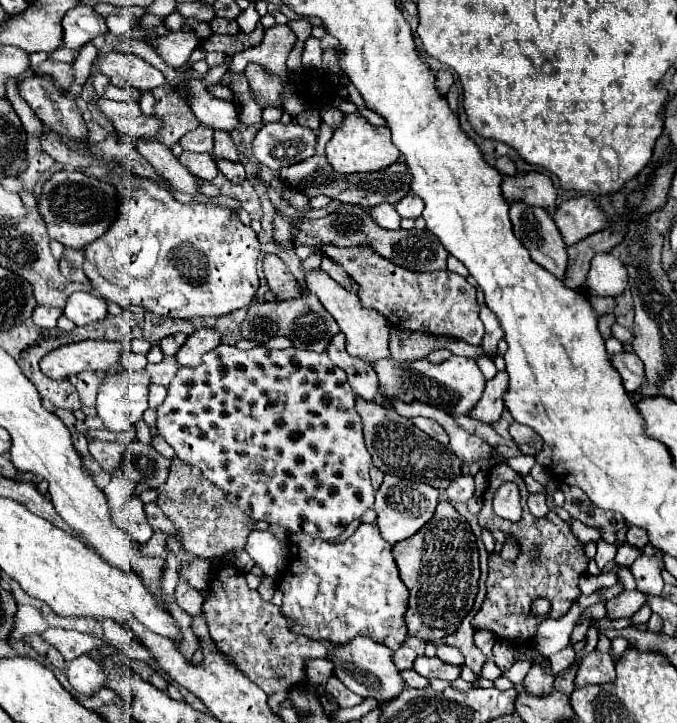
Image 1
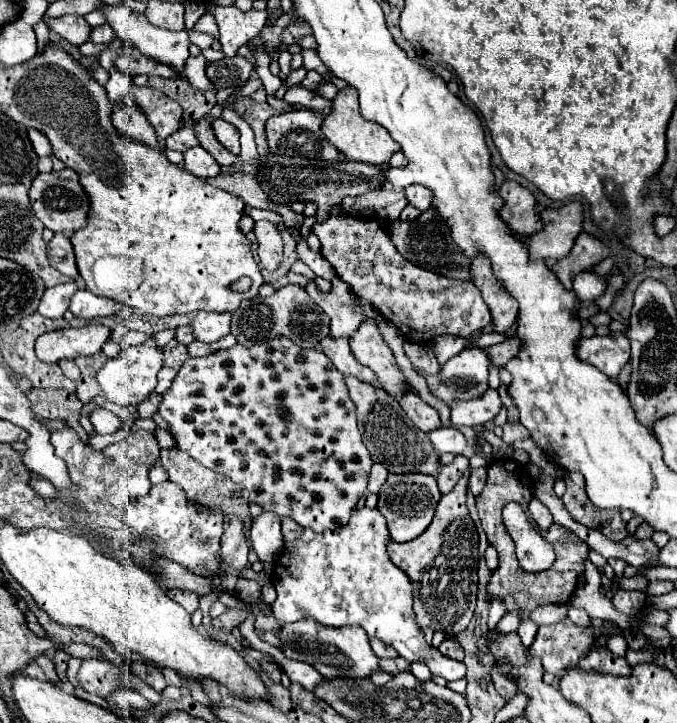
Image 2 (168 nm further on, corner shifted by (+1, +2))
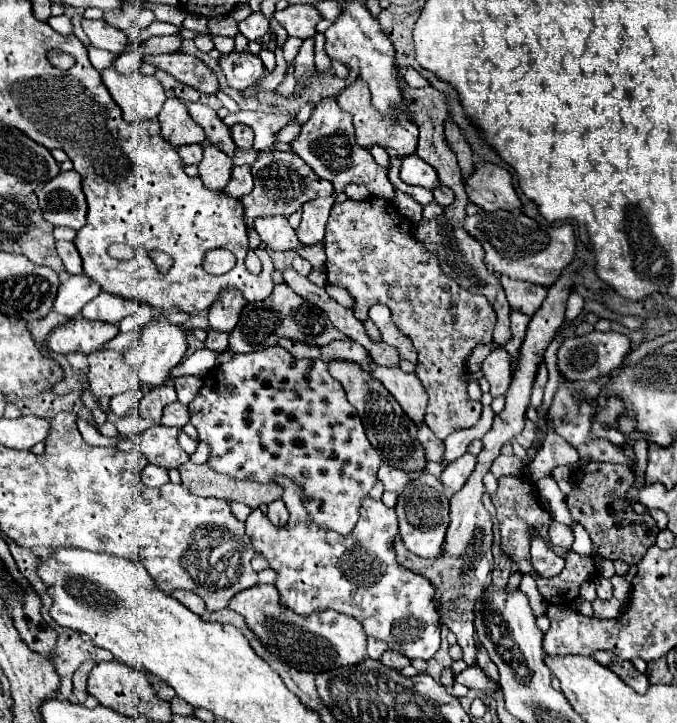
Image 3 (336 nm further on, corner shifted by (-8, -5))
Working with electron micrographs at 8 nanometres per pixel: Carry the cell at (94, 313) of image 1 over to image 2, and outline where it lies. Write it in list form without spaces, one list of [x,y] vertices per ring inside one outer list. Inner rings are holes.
[[[79,289],[71,297],[69,311],[75,317],[81,317],[81,319],[99,319],[99,317],[107,317],[107,315],[119,313],[121,307],[123,305],[117,305],[117,301],[109,301],[105,297],[89,293],[87,289]]]

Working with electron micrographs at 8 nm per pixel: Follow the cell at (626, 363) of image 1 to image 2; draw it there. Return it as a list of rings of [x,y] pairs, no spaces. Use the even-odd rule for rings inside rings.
[[[611,331],[605,337],[599,337],[599,335],[581,337],[577,341],[575,353],[583,363],[597,367],[611,379],[619,375],[619,371],[631,357],[629,339],[621,331]]]

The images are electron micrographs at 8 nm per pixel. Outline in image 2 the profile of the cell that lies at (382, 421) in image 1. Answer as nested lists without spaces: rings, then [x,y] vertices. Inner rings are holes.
[[[345,377],[349,397],[357,407],[357,425],[363,435],[363,443],[371,453],[375,463],[383,463],[389,473],[427,473],[435,475],[439,471],[439,455],[425,433],[421,433],[413,421],[405,415],[399,401],[379,387],[373,387],[357,377]]]

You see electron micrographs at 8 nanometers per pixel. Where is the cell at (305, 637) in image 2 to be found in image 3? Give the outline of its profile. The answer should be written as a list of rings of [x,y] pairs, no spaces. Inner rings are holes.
[[[256,584],[254,588],[238,592],[230,598],[228,608],[238,612],[246,620],[248,628],[266,646],[266,650],[290,668],[318,674],[328,672],[336,666],[356,666],[368,658],[366,634],[358,620],[342,616],[334,610],[314,612],[308,616],[286,612],[286,608],[278,604],[278,590],[270,584]]]

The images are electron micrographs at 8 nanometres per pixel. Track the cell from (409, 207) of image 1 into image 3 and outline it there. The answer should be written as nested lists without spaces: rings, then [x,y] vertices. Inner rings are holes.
[[[442,184],[438,188],[434,188],[432,194],[434,194],[434,202],[440,204],[440,206],[448,206],[448,204],[454,202],[454,194],[446,186],[442,186]]]

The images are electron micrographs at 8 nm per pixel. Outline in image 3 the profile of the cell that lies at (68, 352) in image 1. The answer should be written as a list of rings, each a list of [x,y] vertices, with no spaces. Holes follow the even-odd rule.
[[[70,320],[64,326],[58,326],[48,336],[48,348],[56,354],[72,354],[84,352],[92,354],[100,350],[106,342],[110,342],[118,334],[118,326],[88,322],[88,320]]]

